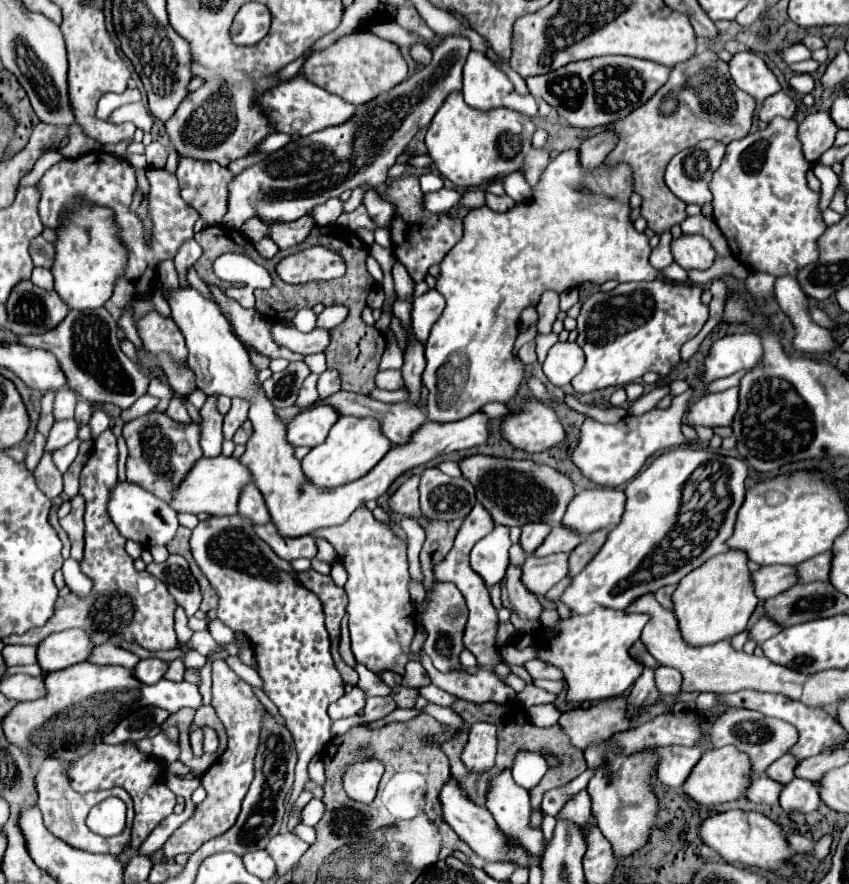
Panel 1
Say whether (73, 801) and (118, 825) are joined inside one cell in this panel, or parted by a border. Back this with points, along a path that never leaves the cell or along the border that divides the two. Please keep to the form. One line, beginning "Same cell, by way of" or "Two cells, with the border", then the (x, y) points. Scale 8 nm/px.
Two cells, with the border (109, 798), (104, 799), (104, 801), (102, 801), (101, 803), (98, 803), (98, 805), (96, 805), (90, 811), (86, 819)

